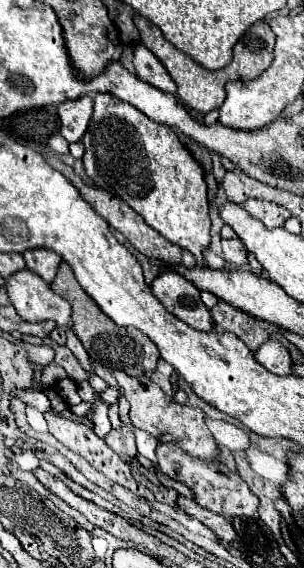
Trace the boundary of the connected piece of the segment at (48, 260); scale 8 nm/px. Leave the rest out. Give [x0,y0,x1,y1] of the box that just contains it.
[23,248,61,284]

